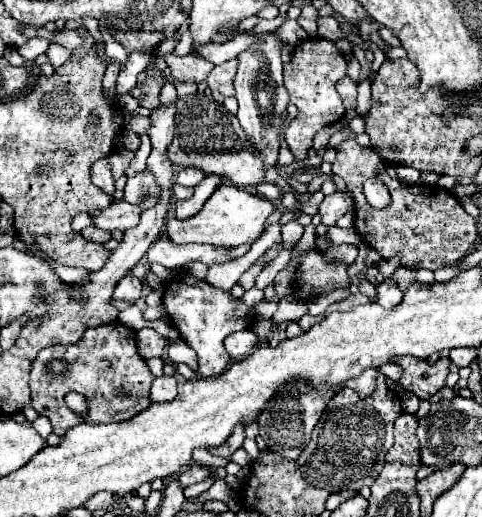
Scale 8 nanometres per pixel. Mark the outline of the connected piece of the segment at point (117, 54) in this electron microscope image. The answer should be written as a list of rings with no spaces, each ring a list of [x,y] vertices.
[[[100,26],[99,30],[105,41],[105,54],[110,58],[119,61],[120,69],[122,71],[128,56],[126,50],[119,43],[115,42],[112,35],[108,33],[108,30],[106,28]]]

